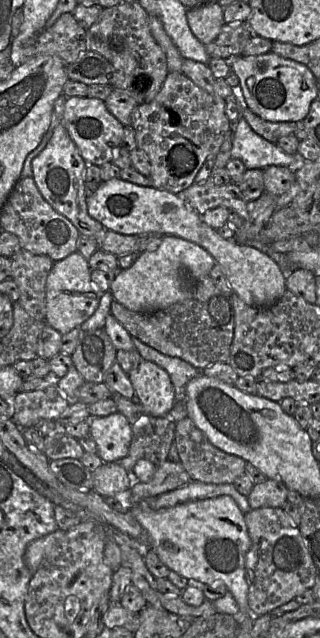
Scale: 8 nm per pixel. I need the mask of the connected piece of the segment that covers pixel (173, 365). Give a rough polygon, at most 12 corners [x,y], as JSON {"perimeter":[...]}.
{"perimeter":[[133,337],[135,350],[164,369],[175,400],[186,402],[188,382],[200,370]]}

